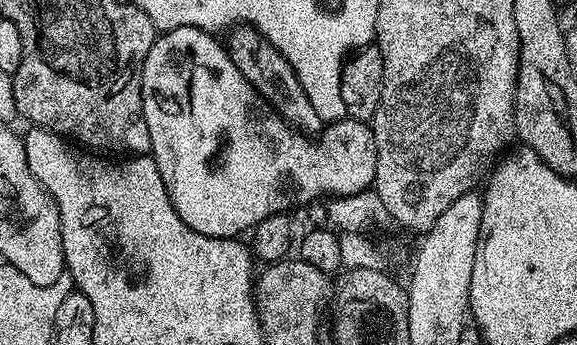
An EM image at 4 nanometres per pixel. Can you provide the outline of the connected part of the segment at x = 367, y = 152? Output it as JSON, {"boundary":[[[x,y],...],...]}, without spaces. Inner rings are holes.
{"boundary":[[[184,27],[165,30],[153,41],[150,52],[144,61],[142,68],[142,104],[144,105],[144,115],[146,116],[146,128],[150,128],[150,144],[152,149],[150,157],[158,164],[158,172],[166,184],[166,192],[182,220],[194,232],[202,232],[202,236],[211,238],[236,238],[240,233],[251,231],[262,220],[266,220],[272,214],[291,211],[291,206],[304,206],[307,202],[312,202],[315,198],[320,198],[323,194],[335,196],[337,198],[349,197],[363,190],[369,189],[376,181],[376,170],[378,169],[378,152],[376,151],[376,131],[372,129],[367,121],[356,116],[349,116],[341,122],[333,122],[325,125],[322,133],[313,140],[309,135],[301,132],[297,127],[289,124],[280,117],[263,96],[234,68],[232,60],[226,56],[226,52],[219,44],[198,28]]]}

